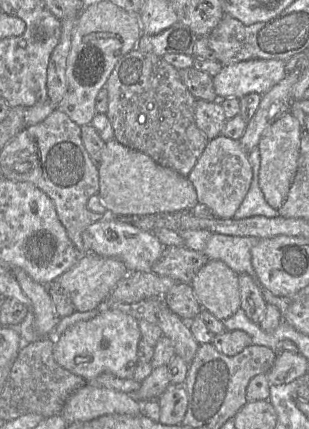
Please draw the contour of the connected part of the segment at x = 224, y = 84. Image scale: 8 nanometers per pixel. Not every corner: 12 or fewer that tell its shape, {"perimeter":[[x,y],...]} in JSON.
{"perimeter":[[251,59],[213,77],[219,100],[265,94],[286,74],[282,60]]}

